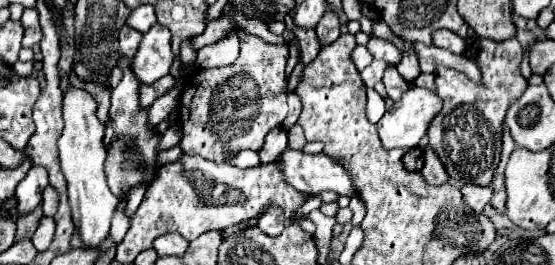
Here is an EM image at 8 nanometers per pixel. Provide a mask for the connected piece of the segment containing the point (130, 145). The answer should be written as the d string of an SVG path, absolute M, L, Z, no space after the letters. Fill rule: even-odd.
M129 62L121 64L123 68L123 80L117 88L111 90L111 110L109 116L113 118L115 126L115 140L109 148L109 156L105 162L105 172L109 180L109 188L117 198L123 198L129 188L137 186L143 180L153 180L153 168L155 168L155 156L157 156L157 142L161 134L155 134L153 128L147 126L147 108L139 108L139 80L129 68Z

